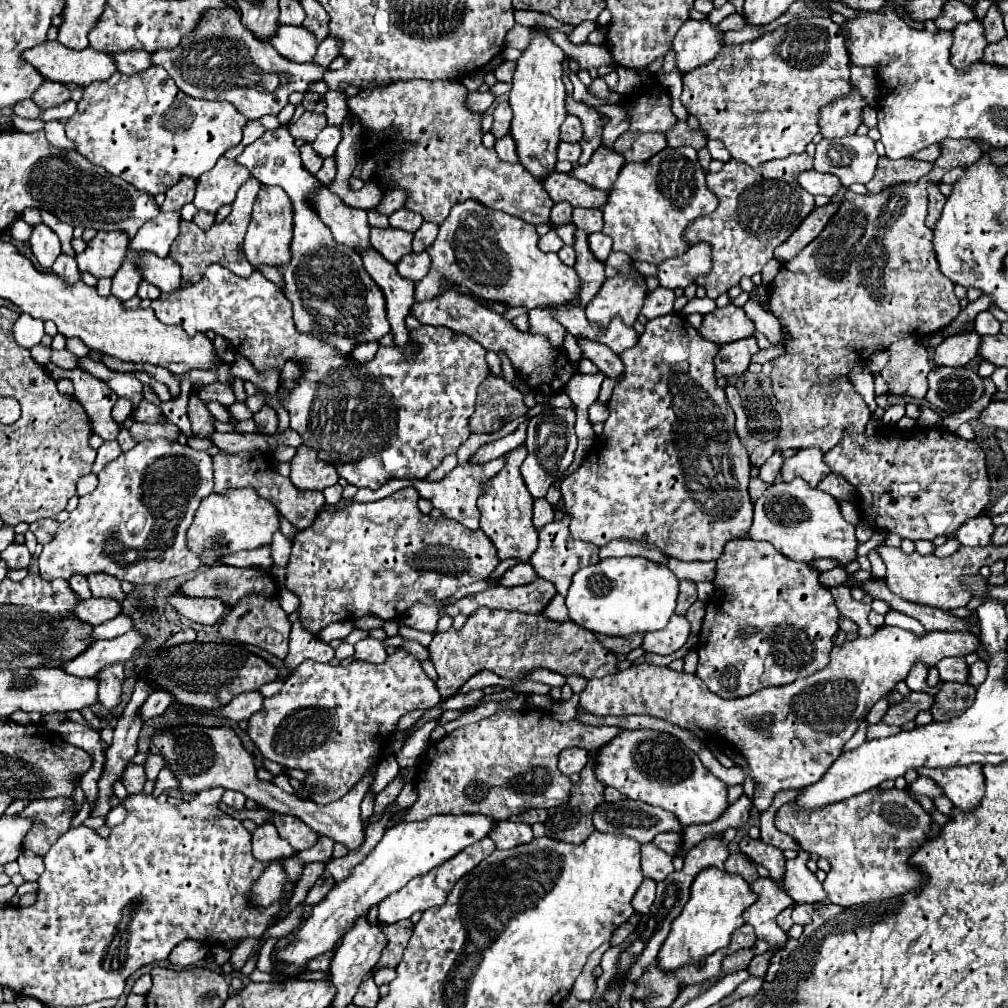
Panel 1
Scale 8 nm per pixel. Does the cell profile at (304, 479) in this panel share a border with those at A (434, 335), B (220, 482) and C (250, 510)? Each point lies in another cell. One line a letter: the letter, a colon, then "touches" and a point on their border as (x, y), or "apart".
A: touches (321, 459)
B: touches (301, 489)
C: apart

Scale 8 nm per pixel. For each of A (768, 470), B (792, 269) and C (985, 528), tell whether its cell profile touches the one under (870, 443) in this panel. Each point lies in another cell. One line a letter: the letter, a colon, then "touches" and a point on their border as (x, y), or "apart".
A: apart
B: touches (841, 439)
C: touches (968, 519)

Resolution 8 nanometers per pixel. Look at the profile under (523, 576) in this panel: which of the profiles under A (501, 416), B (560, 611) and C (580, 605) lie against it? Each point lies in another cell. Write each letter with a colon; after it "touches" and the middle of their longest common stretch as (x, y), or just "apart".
A: apart
B: apart
C: apart

